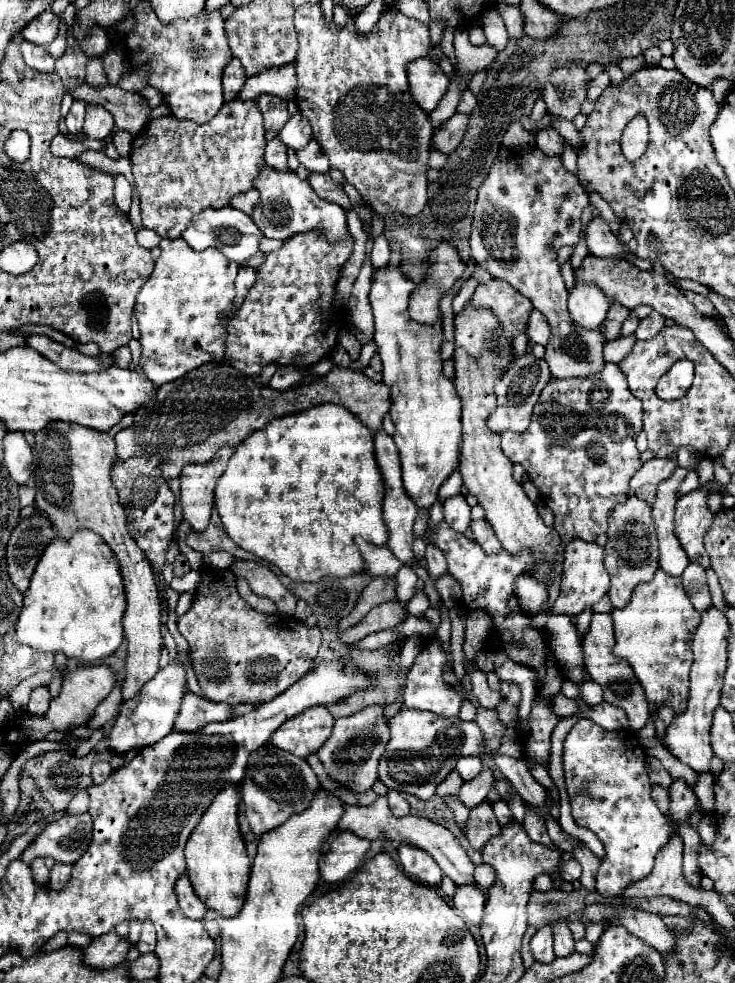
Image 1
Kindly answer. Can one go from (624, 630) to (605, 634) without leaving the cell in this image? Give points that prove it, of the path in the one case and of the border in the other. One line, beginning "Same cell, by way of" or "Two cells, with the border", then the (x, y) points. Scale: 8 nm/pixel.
Two cells, with the border (610, 613), (615, 628), (613, 653), (629, 663), (638, 684), (641, 684), (642, 692), (644, 692), (645, 699), (649, 705)

